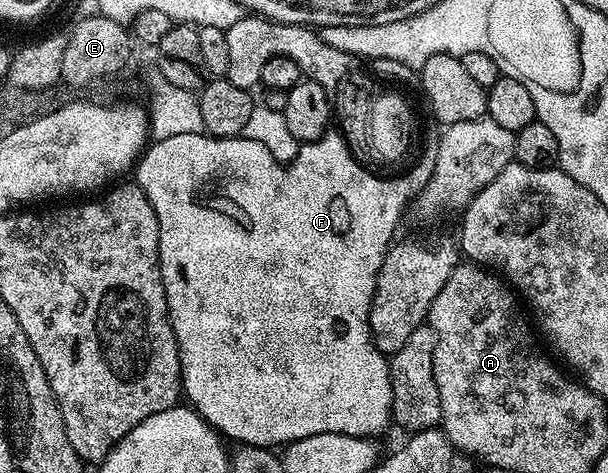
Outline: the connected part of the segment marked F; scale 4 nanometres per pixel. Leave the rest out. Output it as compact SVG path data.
M328 130L328 131L326 131L326 133L325 133L325 134L323 134L323 136L321 136L321 137L320 137L320 138L319 138L319 140L312 140L312 141L309 141L309 142L306 142L306 143L303 143L303 144L302 144L302 145L301 145L301 148L300 148L300 150L299 150L299 152L298 152L298 153L297 153L297 154L296 154L296 156L295 156L295 158L294 158L294 160L293 160L293 161L291 161L291 162L290 162L290 163L287 163L287 164L285 164L285 163L282 163L282 162L280 162L280 161L277 161L277 160L276 160L276 158L274 158L274 157L273 157L273 156L272 156L272 154L270 154L270 153L269 153L269 152L268 152L268 150L266 150L266 149L265 149L265 148L264 148L264 146L262 146L262 145L260 145L260 143L258 143L258 142L254 142L254 141L249 141L249 140L248 140L248 138L244 138L244 137L243 137L243 136L241 136L241 135L240 135L240 136L212 136L212 135L209 135L209 134L203 134L203 133L194 133L194 134L181 134L181 135L173 135L173 137L172 137L172 138L164 138L164 139L163 139L163 140L154 140L154 141L153 141L153 143L151 143L151 144L150 144L150 145L149 145L149 147L147 147L147 148L146 148L146 149L145 149L145 151L143 151L143 153L142 153L142 155L141 155L141 156L139 156L139 157L138 157L138 159L137 159L137 161L136 161L136 173L137 173L137 172L138 172L138 177L136 177L136 183L137 183L137 185L138 185L138 187L140 187L140 188L142 188L142 189L143 189L143 190L144 190L144 194L145 194L145 195L146 195L146 197L147 197L147 198L148 198L148 202L152 202L152 210L156 210L156 222L157 222L157 223L158 223L158 265L159 265L159 266L160 266L160 270L161 270L161 271L162 271L162 281L163 281L163 282L164 282L164 290L165 290L165 291L166 291L166 301L167 301L167 302L168 302L168 310L169 310L169 311L170 311L170 325L171 325L171 326L172 326L172 330L173 330L173 331L174 331L174 333L175 333L175 334L176 334L176 342L177 342L177 343L178 343L178 353L179 353L179 354L180 354L180 366L181 366L181 367L182 367L182 390L183 390L183 393L184 393L184 396L185 396L185 399L187 399L187 398L188 398L188 399L190 399L190 400L191 400L191 401L190 401L190 400L187 400L187 401L189 401L189 403L190 403L190 404L191 404L191 405L192 405L192 407L193 407L193 409L194 409L194 411L195 411L195 412L197 412L197 413L198 413L198 415L199 415L199 416L201 416L201 417L202 417L202 419L203 419L203 420L205 420L205 421L206 421L206 423L207 423L207 424L209 424L209 425L210 425L210 427L211 427L211 428L213 428L213 429L214 429L214 431L215 431L215 432L217 432L217 433L219 433L219 434L221 434L221 435L222 435L222 436L223 436L223 437L225 437L225 439L226 439L226 440L227 440L227 441L230 441L230 440L239 440L239 441L238 441L238 442L237 442L237 443L238 443L238 444L239 444L239 445L242 445L242 446L249 446L249 447L251 447L251 448L269 448L269 449L271 449L271 450L274 450L274 449L277 449L277 447L276 447L276 446L277 446L277 444L279 444L279 446L285 446L285 445L288 445L288 444L292 444L292 443L294 443L294 441L295 441L295 440L303 440L303 439L304 439L304 438L305 438L305 436L311 436L311 435L312 435L312 434L348 434L348 435L349 435L349 436L365 436L365 437L367 437L367 438L378 438L378 435L380 435L380 434L381 434L381 432L382 432L382 431L384 431L384 430L385 430L385 428L386 428L386 427L388 427L388 426L389 426L389 427L391 427L391 424L392 424L392 417L391 417L391 414L390 414L390 407L391 407L391 406L392 406L392 382L391 382L391 381L390 381L390 362L389 362L389 359L388 359L388 356L387 356L387 353L384 353L384 352L381 352L381 350L379 350L379 349L378 349L378 348L377 348L377 346L375 346L375 345L374 345L374 339L373 339L373 338L372 338L372 334L371 334L371 333L370 333L370 307L371 307L371 306L372 306L372 298L373 298L373 297L374 297L374 291L375 291L375 290L376 290L376 278L377 278L377 277L378 277L378 275L379 275L379 274L380 274L380 266L381 266L381 265L382 265L382 263L383 263L383 262L384 262L384 258L385 258L385 257L386 257L386 251L387 251L387 250L388 250L388 249L390 249L390 245L391 245L391 244L393 244L393 243L395 243L395 240L396 240L396 235L395 235L395 236L394 236L394 231L396 231L396 230L397 230L397 228L398 228L398 223L400 223L400 222L401 222L401 220L402 220L402 215L404 215L404 214L405 214L405 212L406 212L406 207L408 207L408 206L409 206L409 204L412 204L412 201L413 201L413 200L414 200L414 199L415 199L415 197L417 197L417 195L418 195L418 193L419 193L419 192L421 192L421 191L422 191L422 187L423 187L423 186L425 186L425 184L427 184L427 183L428 183L428 181L430 181L430 173L429 173L429 171L426 171L426 170L423 170L423 172L410 172L410 173L408 173L408 174L407 174L407 176L398 176L398 177L396 177L396 178L395 178L395 180L381 180L381 179L384 179L384 178L383 178L383 177L382 177L382 176L381 176L381 175L378 175L378 174L375 174L375 173L372 173L372 172L370 172L370 171L369 171L369 169L368 169L368 168L366 168L366 167L362 167L362 166L361 166L361 165L360 165L360 164L359 164L359 163L358 163L358 162L357 162L357 161L356 161L356 160L355 160L355 158L354 158L354 156L353 156L353 155L352 155L352 154L351 154L351 153L350 153L350 150L349 150L349 146L348 146L348 145L347 145L347 144L346 144L346 142L345 142L345 138L344 138L344 137L342 137L342 133L340 133L340 131L338 131L338 130Z

